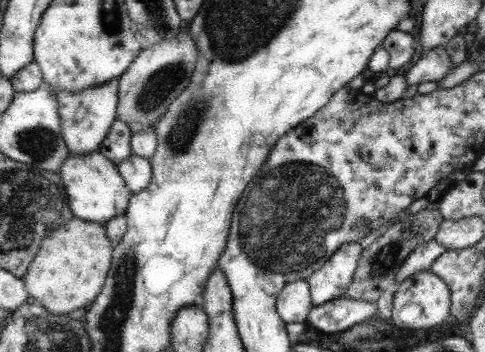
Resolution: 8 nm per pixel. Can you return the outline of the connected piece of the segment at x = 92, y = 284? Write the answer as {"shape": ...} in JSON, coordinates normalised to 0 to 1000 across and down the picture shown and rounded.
{"shape":[[[142,622],[89,682],[87,710],[45,787],[64,847],[109,895],[138,895],[200,855],[233,753],[235,696],[219,645],[171,622]]]}

